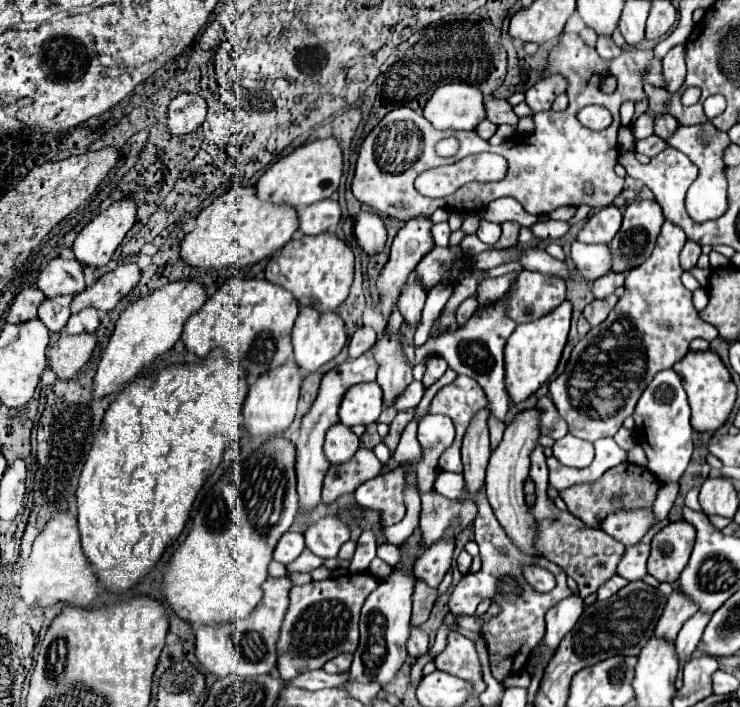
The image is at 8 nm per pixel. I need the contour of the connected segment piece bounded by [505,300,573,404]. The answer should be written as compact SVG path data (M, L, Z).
M565 300L549 314L529 322L529 324L519 324L515 328L515 332L509 336L507 346L505 346L505 386L515 404L527 400L555 372L561 352L567 342L571 310L573 310L571 302Z

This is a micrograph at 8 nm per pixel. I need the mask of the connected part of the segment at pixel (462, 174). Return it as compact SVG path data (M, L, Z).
M473 154L455 164L425 170L417 176L417 192L429 198L455 194L467 182L499 182L507 174L507 160L499 154Z

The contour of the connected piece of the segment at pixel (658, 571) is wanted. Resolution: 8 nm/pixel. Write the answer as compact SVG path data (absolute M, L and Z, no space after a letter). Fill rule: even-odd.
M685 520L667 524L655 534L651 542L651 556L647 560L647 572L659 582L675 584L679 574L689 562L695 544L695 530Z

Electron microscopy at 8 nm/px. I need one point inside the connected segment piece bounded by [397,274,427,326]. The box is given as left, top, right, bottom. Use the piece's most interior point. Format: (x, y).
(412, 299)

